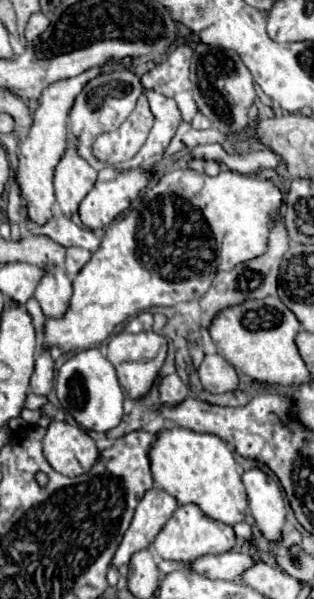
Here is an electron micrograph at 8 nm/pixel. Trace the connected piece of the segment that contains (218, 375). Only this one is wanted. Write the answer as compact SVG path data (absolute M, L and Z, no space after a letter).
M206 355L198 367L200 383L210 393L228 393L238 387L238 375L234 367L220 355Z

